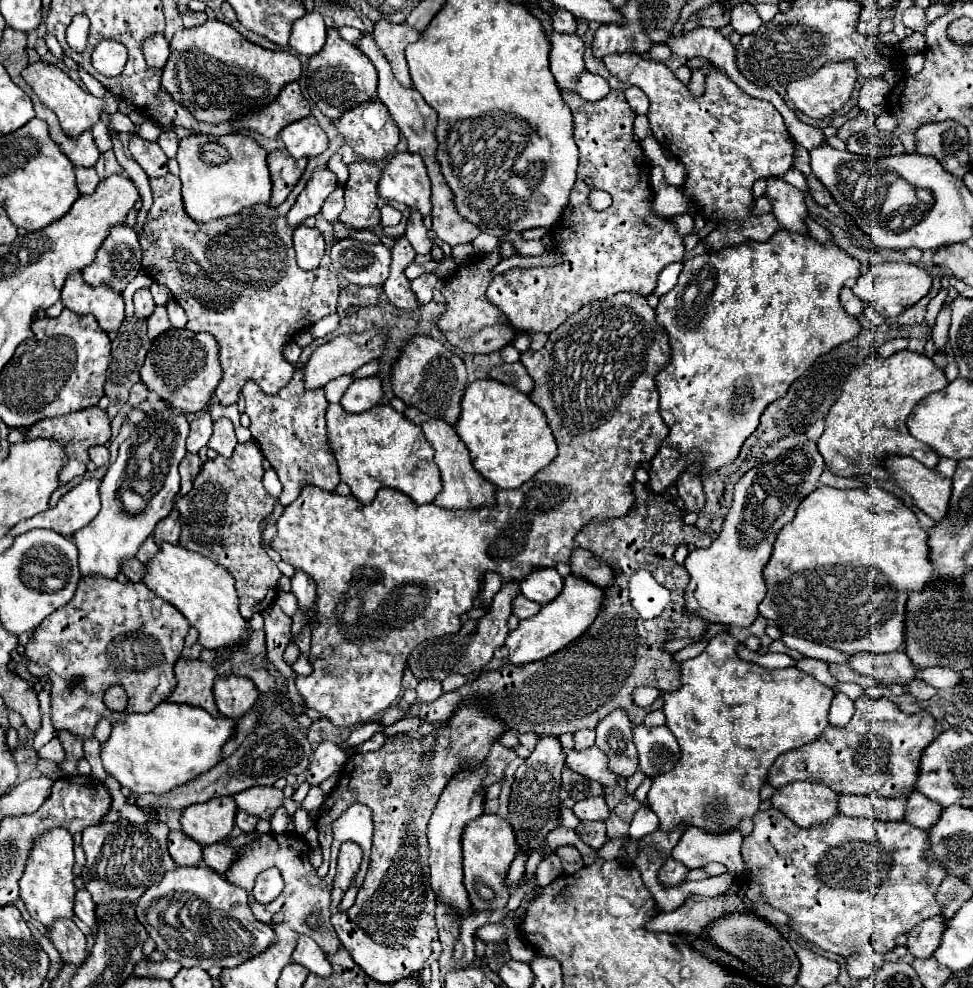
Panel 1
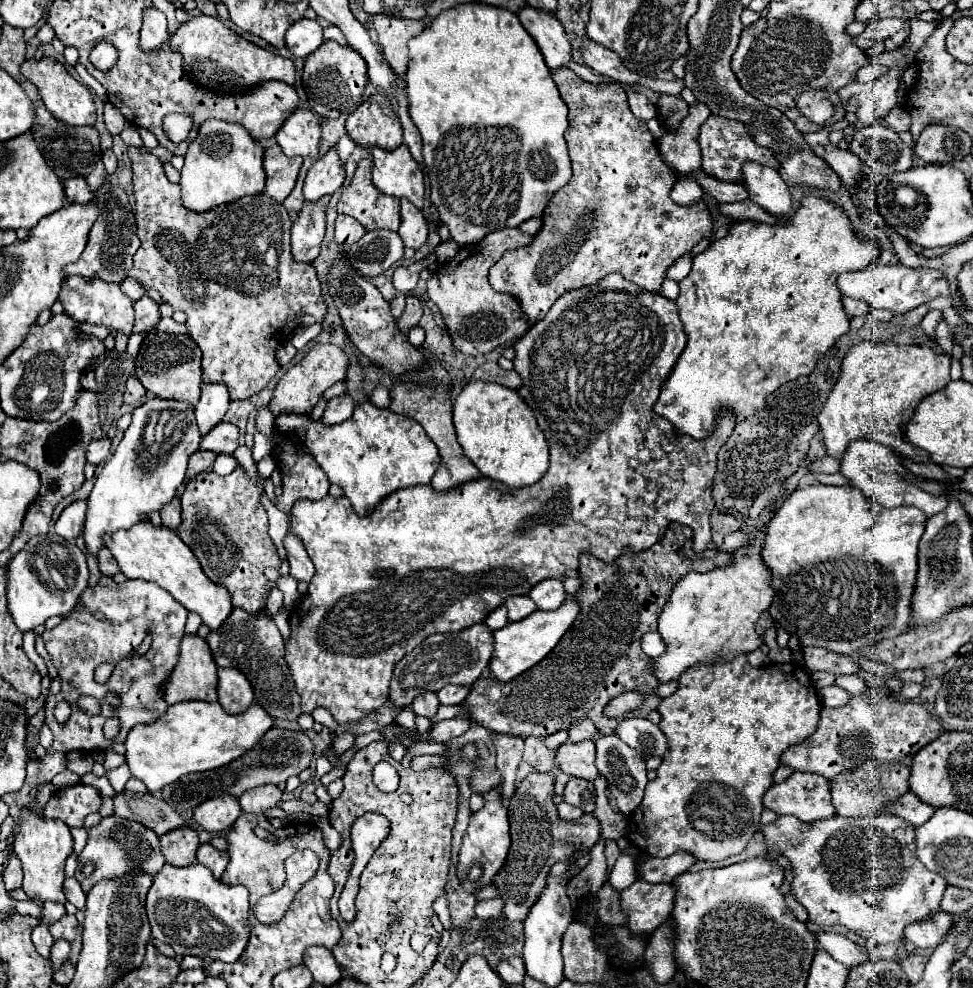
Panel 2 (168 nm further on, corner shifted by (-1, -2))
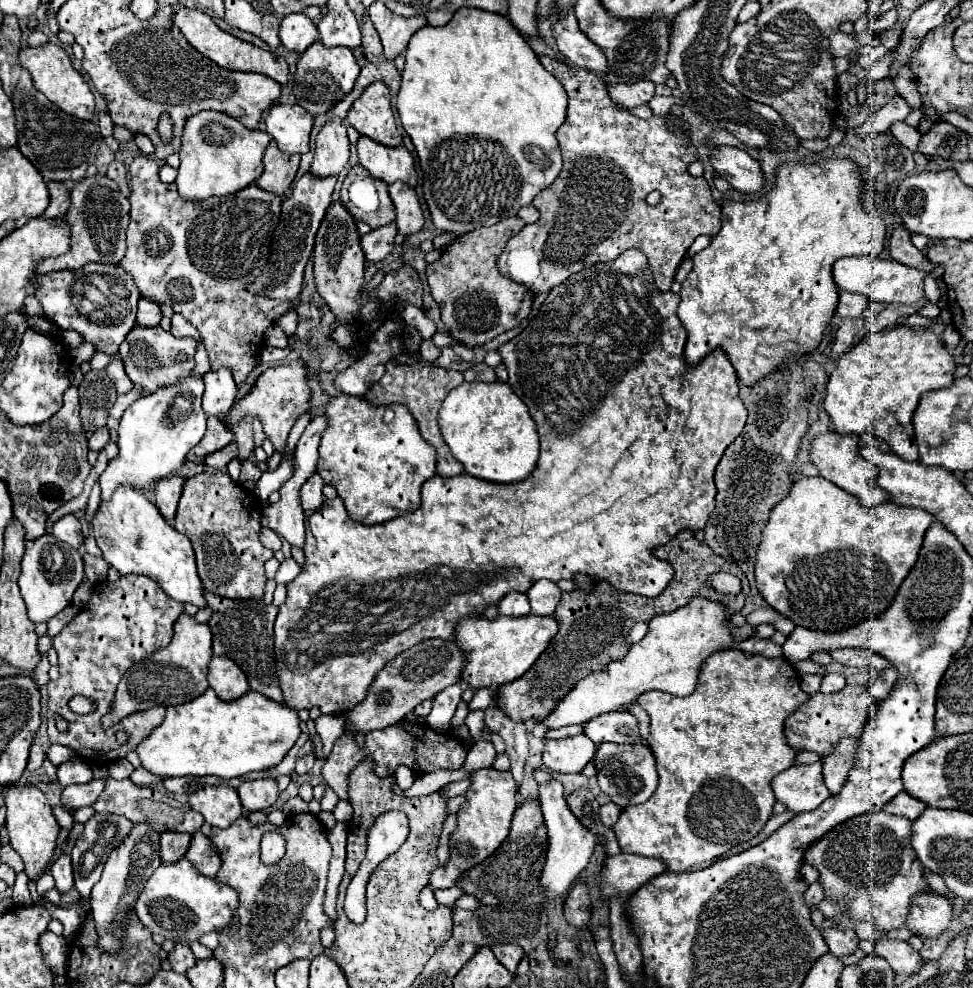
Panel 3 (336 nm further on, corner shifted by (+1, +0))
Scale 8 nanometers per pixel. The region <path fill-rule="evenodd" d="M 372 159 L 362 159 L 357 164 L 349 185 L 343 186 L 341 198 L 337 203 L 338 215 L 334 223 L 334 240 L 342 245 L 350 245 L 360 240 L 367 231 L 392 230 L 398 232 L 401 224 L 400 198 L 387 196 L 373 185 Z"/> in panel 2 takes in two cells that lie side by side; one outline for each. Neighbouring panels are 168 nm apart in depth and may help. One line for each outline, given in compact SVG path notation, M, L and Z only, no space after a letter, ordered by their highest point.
M371 158L362 159L357 164L349 185L343 186L341 198L339 198L337 203L338 213L355 218L367 231L385 229L398 232L401 224L400 198L387 196L377 190L372 181L373 165L374 162Z
M338 213L334 223L334 240L342 245L350 245L360 240L367 232L355 218Z

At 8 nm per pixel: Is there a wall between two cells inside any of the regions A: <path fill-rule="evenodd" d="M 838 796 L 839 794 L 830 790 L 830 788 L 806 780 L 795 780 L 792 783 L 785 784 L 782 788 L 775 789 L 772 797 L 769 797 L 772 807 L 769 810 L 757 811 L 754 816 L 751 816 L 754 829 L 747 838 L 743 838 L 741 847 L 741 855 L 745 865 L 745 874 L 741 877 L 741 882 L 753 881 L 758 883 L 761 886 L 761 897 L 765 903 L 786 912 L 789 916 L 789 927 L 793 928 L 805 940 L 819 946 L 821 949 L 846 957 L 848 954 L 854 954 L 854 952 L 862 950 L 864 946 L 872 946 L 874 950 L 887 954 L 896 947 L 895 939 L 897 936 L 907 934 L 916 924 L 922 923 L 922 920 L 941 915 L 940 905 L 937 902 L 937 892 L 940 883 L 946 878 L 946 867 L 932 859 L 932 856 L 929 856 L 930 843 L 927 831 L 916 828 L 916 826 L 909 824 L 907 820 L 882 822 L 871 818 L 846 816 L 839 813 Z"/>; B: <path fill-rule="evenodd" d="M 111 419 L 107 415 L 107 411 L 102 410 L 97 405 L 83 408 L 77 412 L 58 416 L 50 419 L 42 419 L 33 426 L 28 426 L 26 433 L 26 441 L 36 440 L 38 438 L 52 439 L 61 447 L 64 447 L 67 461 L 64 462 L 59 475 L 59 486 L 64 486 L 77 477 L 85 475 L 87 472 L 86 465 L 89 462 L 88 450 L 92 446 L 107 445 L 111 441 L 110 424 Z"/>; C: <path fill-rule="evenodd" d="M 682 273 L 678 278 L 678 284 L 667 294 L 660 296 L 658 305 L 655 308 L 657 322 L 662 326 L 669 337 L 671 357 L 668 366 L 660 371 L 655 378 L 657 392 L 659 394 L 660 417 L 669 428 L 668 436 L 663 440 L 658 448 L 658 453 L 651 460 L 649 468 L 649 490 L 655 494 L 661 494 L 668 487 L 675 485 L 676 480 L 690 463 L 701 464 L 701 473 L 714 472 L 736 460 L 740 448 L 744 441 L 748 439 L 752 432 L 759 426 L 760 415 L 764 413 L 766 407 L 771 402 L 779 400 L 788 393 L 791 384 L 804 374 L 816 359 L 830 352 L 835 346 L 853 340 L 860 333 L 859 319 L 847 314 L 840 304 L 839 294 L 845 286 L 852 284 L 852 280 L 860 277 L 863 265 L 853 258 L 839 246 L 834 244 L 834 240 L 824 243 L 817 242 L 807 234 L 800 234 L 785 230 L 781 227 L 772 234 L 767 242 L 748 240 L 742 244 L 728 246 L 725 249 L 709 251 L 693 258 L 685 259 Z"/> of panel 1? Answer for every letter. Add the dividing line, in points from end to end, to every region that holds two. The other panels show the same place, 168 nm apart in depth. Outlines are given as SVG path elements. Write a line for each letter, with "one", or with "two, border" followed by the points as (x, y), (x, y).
A: two, border (772, 807), (779, 809), (794, 823), (804, 827), (825, 822), (835, 813), (839, 813)
B: one
C: one

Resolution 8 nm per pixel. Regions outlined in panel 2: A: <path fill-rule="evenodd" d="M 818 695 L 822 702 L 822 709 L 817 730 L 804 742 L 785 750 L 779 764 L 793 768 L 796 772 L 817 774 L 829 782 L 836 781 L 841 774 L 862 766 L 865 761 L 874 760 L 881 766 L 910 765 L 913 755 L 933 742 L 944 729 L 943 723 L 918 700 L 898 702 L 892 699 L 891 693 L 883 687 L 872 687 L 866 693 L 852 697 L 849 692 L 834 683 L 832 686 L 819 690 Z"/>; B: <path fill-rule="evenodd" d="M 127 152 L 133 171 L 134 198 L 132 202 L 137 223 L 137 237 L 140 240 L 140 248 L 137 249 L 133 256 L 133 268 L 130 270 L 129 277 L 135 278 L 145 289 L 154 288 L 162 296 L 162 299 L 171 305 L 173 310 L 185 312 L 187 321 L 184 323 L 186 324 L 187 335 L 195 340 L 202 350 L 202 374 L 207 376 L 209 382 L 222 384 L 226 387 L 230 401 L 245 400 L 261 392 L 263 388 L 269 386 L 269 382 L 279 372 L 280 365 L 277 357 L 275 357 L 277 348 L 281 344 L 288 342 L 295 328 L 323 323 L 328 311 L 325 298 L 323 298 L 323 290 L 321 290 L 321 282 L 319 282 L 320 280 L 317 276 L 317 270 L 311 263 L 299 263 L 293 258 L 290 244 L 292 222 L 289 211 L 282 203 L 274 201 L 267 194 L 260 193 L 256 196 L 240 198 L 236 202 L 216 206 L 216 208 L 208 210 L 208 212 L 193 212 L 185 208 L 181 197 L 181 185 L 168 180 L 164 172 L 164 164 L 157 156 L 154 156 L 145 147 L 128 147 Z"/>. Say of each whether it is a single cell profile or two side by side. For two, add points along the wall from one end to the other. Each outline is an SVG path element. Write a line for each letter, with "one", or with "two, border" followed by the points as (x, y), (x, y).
A: two, border (851, 696), (848, 703), (842, 707), (822, 707)
B: one

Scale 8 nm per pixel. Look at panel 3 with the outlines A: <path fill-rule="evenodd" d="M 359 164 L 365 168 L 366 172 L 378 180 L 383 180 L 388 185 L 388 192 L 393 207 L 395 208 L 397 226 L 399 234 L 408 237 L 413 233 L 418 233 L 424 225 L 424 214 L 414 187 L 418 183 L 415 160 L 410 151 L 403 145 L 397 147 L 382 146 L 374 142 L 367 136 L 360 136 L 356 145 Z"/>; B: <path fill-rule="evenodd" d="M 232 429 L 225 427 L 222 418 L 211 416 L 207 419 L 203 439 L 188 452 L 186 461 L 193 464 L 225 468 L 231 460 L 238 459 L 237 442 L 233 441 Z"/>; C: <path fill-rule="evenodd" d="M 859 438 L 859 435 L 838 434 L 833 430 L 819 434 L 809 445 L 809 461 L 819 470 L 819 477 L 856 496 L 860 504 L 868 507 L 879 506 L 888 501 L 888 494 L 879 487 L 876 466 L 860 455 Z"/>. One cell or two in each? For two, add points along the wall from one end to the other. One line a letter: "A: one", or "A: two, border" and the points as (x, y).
A: two, border (387, 184), (400, 180), (413, 187)
B: two, border (232, 441), (211, 454), (204, 461), (205, 463)
C: one

